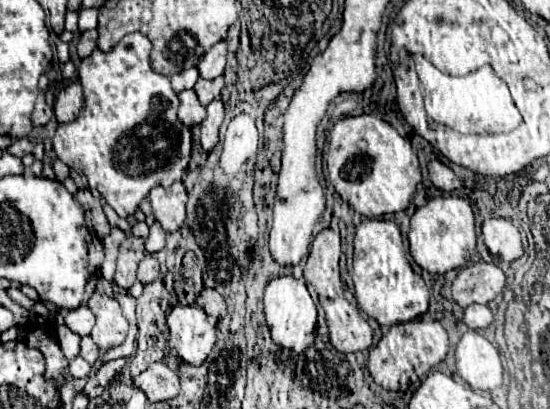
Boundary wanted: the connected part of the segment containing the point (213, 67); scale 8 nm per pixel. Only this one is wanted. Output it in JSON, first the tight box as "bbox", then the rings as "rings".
{"bbox":[199,40,227,80],"rings":[[[221,40],[219,44],[215,44],[199,62],[199,74],[205,80],[213,80],[217,76],[223,74],[225,68],[225,56],[227,56],[227,44]]]}

